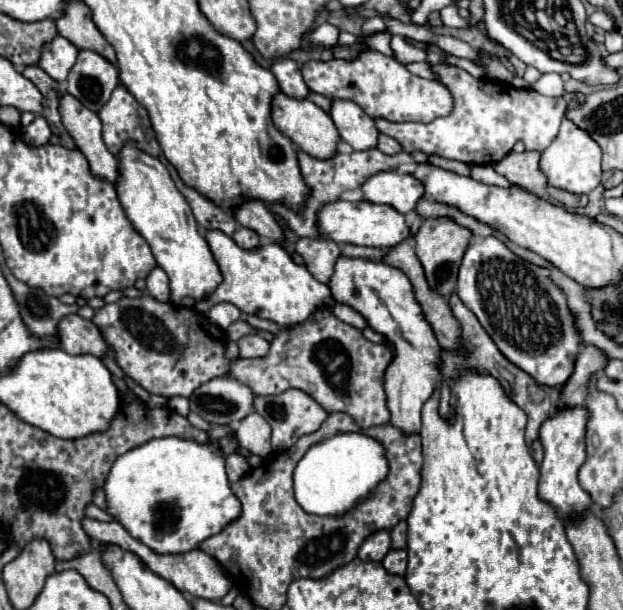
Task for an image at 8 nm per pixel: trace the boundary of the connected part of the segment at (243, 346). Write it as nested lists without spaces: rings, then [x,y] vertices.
[[[245,335],[239,339],[239,351],[241,351],[241,357],[247,357],[247,359],[265,357],[269,353],[269,343],[259,335]]]

